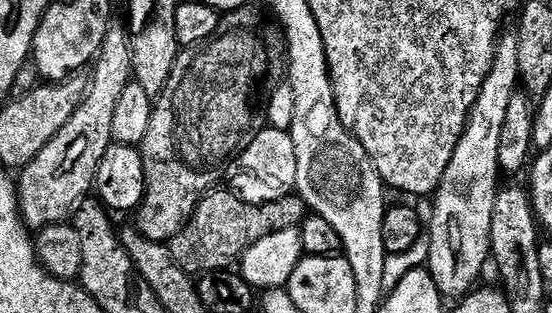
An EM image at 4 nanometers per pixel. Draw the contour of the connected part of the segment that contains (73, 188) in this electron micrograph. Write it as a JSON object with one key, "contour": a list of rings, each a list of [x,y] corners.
{"contour":[[[115,30],[107,32],[90,68],[92,71],[83,100],[77,105],[73,117],[69,117],[61,133],[57,133],[57,137],[53,137],[53,141],[49,141],[34,160],[18,172],[19,213],[28,228],[38,229],[70,220],[79,204],[88,198],[87,190],[92,190],[101,159],[113,144],[113,113],[117,110],[121,93],[125,93],[127,84],[133,79],[128,32]]]}

